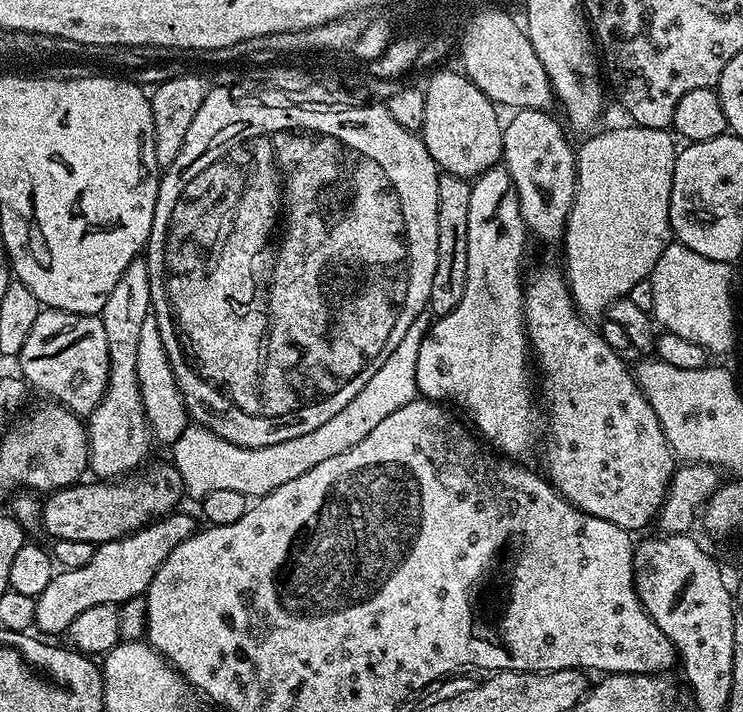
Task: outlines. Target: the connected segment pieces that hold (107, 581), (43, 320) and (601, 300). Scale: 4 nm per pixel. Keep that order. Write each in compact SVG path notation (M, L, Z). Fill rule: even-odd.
M176 510L169 515L161 516L145 528L140 528L129 536L123 536L121 540L97 544L96 552L90 558L90 562L86 562L86 566L57 571L50 586L46 586L46 590L42 590L42 594L36 597L35 627L41 628L39 629L41 633L64 634L67 633L70 622L74 622L78 614L90 610L90 606L103 604L124 606L127 600L132 600L135 596L143 597L154 574L158 574L162 562L170 558L170 550L186 542L186 538L190 538L197 531L197 517L187 516L180 511Z
M44 308L38 314L18 357L19 375L29 389L37 388L41 397L51 398L75 416L87 418L98 406L108 385L110 350L106 350L106 326L99 315L83 316Z
M627 127L612 128L609 132L597 131L595 134L589 135L585 139L589 140L581 148L579 145L576 152L576 193L574 194L572 209L568 215L568 227L564 230L562 241L564 264L562 263L562 268L566 273L568 289L572 291L572 300L576 304L576 308L579 309L580 315L585 318L593 318L592 316L603 317L611 304L625 299L628 292L634 290L634 286L638 286L638 282L649 279L654 266L658 262L658 258L662 258L662 250L666 250L666 246L673 239L672 227L670 226L670 190L672 189L674 162L678 151L678 144L675 144L677 141L671 131L662 128Z

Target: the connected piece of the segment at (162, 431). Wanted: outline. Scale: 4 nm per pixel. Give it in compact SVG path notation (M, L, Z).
M152 313L146 316L145 321L143 321L141 325L141 333L138 338L136 367L144 413L147 416L148 427L152 431L153 439L157 443L164 442L164 445L170 446L184 433L190 420L188 420L186 414L187 403L185 397L177 386L173 368L169 364L169 359L166 358L161 334L158 333L157 318Z

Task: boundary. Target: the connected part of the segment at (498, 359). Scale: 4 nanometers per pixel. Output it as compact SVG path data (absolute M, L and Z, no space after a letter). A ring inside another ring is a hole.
M503 166L487 168L481 176L475 177L470 194L466 250L468 265L462 302L458 302L452 312L433 319L427 336L422 338L422 346L418 346L417 393L425 400L457 404L476 423L475 431L497 453L508 458L524 458L520 456L526 455L535 444L537 447L538 437L542 432L542 416L540 420L536 413L536 400L527 388L530 345L524 327L525 285L522 283L522 276L520 280L520 267L524 264L528 240L530 241L530 233L524 225L522 210L518 206L518 194L512 188L508 169Z

